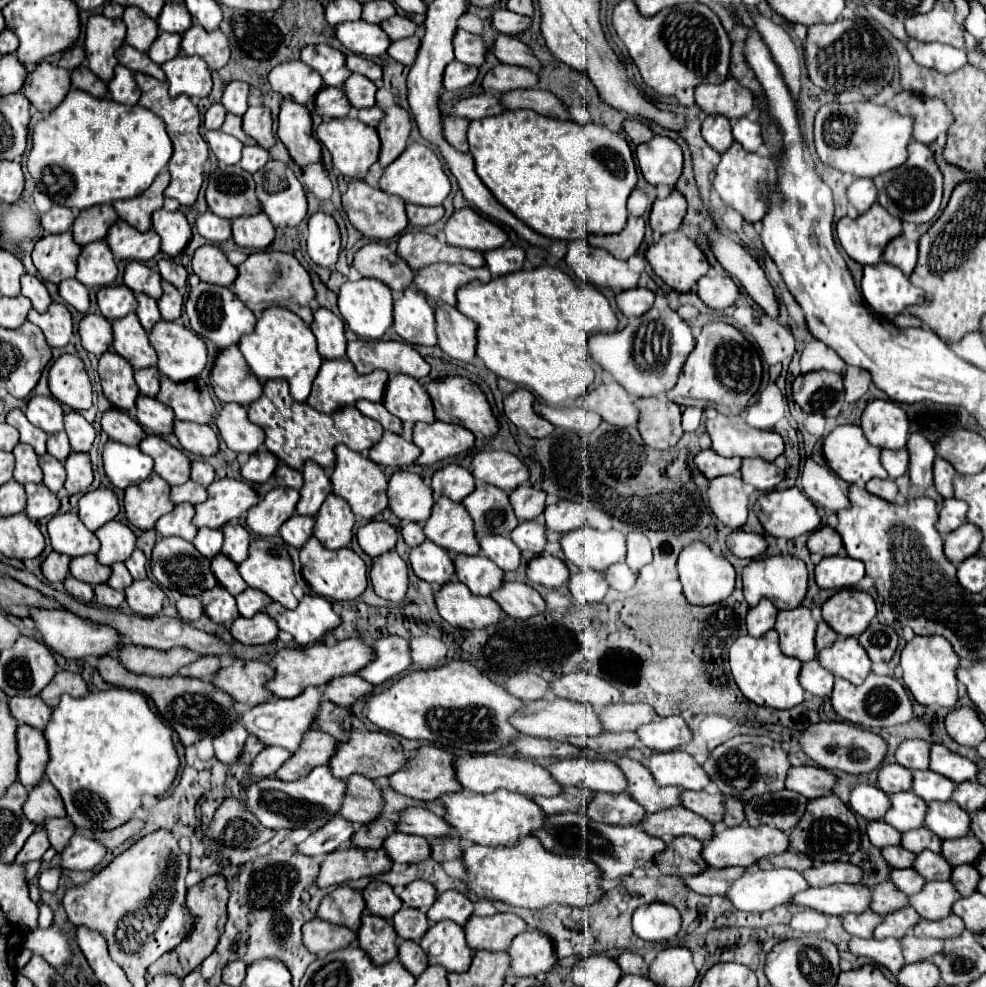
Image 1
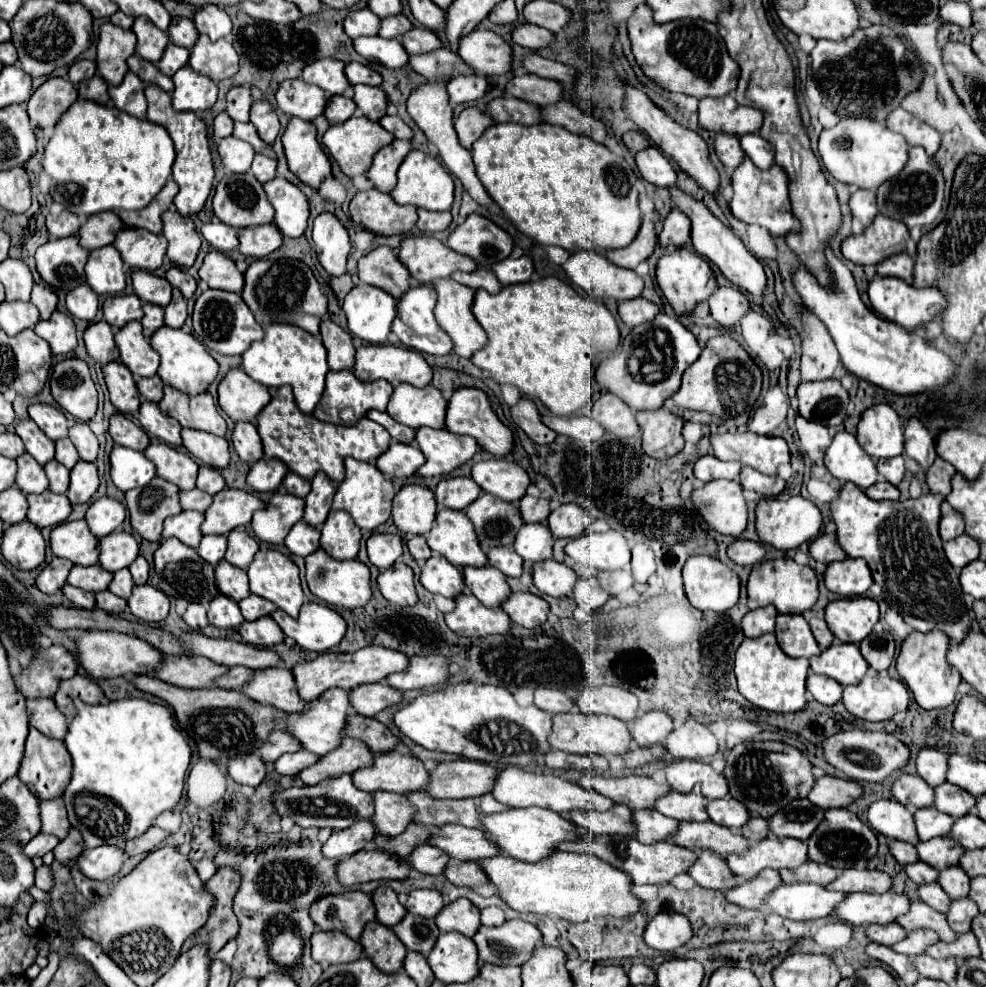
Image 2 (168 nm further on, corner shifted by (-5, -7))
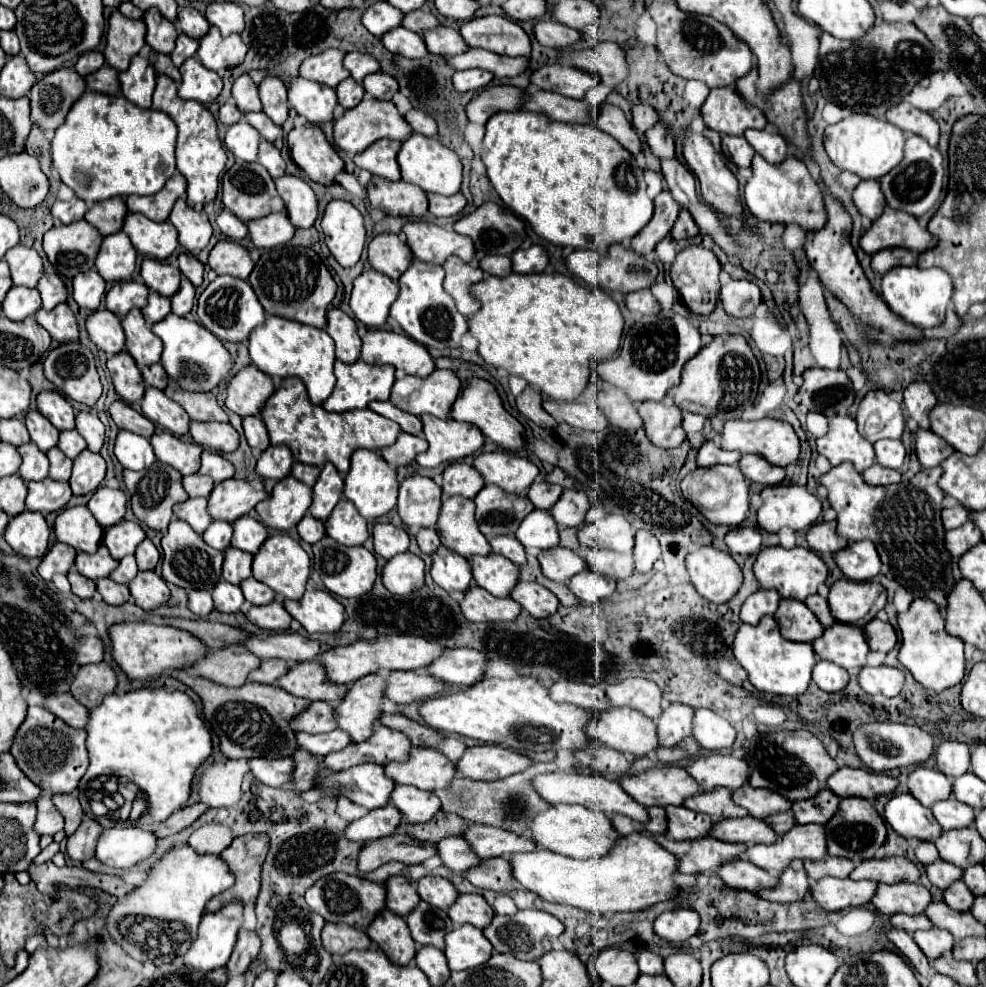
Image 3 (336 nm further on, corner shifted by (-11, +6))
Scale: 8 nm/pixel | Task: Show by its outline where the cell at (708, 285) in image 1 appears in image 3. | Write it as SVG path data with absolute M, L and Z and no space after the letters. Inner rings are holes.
M731 279L721 287L723 309L733 317L749 317L753 309L761 303L761 289L747 279Z

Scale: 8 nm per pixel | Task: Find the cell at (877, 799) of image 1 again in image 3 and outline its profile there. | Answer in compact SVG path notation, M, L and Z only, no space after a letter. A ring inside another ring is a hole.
M909 793L895 795L885 805L887 823L905 839L917 841L935 841L943 831L935 821L931 809L923 807Z

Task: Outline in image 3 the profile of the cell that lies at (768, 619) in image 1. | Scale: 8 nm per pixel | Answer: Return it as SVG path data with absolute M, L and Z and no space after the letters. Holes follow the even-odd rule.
M759 589L757 593L749 595L741 607L741 621L743 623L759 623L763 615L773 615L779 607L779 593L773 589Z

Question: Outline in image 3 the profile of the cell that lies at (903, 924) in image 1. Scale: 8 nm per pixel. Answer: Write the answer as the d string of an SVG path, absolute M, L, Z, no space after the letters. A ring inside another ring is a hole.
M935 925L927 931L915 931L911 937L915 939L919 949L931 961L941 957L945 951L951 951L951 947L953 947L953 935L949 931L943 931L941 927L935 927Z

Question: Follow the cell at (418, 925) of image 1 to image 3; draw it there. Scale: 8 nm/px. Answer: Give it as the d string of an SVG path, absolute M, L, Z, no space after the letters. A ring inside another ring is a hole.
M419 901L419 905L407 915L407 925L415 943L433 945L437 949L443 949L443 937L453 929L447 911L431 907L425 901Z

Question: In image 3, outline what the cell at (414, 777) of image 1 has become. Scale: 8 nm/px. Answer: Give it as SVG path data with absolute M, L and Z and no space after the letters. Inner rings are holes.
M475 745L475 747L469 747L465 749L463 757L455 763L457 767L457 773L467 777L467 779L475 779L475 781L495 781L495 779L503 779L503 777L509 777L509 775L515 775L523 769L527 769L533 761L525 755L519 755L511 749L505 749L505 747L499 747L499 745Z

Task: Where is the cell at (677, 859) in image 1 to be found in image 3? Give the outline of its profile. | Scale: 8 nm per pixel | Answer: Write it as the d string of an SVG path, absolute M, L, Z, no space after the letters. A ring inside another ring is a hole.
M735 859L731 863L723 863L723 867L717 869L717 875L735 889L747 889L751 893L757 893L763 887L773 887L777 883L777 877L763 871L761 867L755 867L749 861Z

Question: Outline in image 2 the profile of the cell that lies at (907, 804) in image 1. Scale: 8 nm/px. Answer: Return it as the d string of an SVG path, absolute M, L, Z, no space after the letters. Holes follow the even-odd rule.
M921 808L915 810L915 826L917 826L917 834L919 838L931 840L937 836L947 836L951 826L953 826L953 818L945 812L939 812L937 808Z

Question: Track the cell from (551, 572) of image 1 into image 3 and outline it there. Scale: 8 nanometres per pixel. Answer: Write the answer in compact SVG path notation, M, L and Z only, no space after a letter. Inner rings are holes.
M553 547L541 551L537 559L541 563L543 575L557 583L567 583L573 575L577 575L587 567L587 563L581 557L577 557L571 549L565 547Z

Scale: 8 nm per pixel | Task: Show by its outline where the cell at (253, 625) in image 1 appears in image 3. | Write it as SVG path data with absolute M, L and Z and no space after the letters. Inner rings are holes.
M271 601L269 605L251 607L245 617L253 625L261 629L269 629L269 631L285 631L289 629L289 623L291 623L291 615L283 609L281 601Z

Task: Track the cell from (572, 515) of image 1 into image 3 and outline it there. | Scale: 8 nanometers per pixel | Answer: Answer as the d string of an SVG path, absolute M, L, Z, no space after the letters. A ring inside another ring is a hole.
M563 491L559 501L553 505L551 515L559 527L581 527L591 503L583 491Z

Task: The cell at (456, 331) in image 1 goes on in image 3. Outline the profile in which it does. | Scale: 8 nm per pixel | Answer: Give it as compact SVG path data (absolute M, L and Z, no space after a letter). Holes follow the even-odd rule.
M449 257L443 263L445 269L445 285L443 289L455 299L457 311L463 317L471 317L471 313L475 313L481 303L471 295L471 285L475 285L475 281L481 281L485 277L485 273L469 263L463 263L459 257Z

